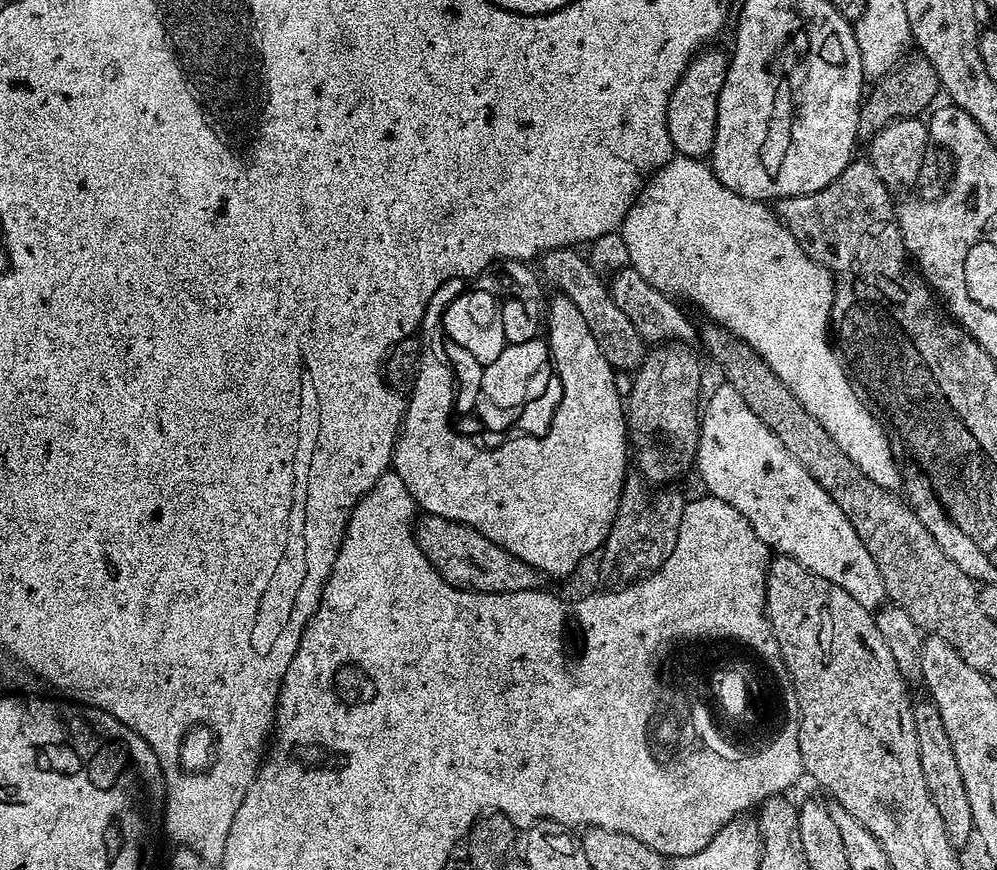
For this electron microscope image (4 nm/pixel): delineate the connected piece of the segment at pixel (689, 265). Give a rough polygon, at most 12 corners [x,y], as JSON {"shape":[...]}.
{"shape":[[703,159],[618,231],[650,286],[748,343],[880,488],[881,417],[830,343],[833,277]]}

